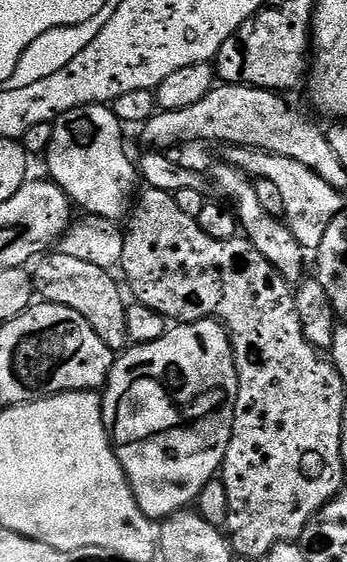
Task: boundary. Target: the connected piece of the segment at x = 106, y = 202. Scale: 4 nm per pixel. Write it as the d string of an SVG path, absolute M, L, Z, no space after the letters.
M96 104L93 106L78 106L53 123L53 140L49 144L45 161L50 181L56 182L59 187L67 193L68 198L76 207L83 209L84 215L96 220L106 220L118 223L126 219L133 209L133 203L137 198L135 180L137 182L137 166L123 147L124 123L120 122L114 109L107 104Z

